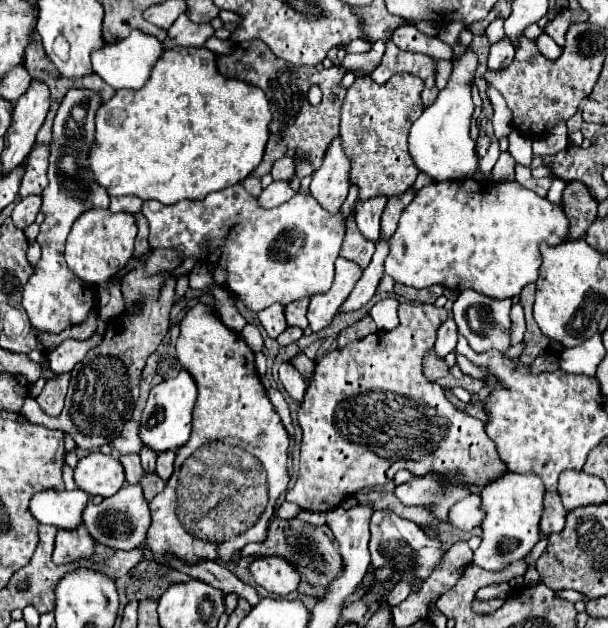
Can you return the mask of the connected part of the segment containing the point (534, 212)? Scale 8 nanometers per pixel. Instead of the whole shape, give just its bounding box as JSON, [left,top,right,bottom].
[385,178,569,298]

